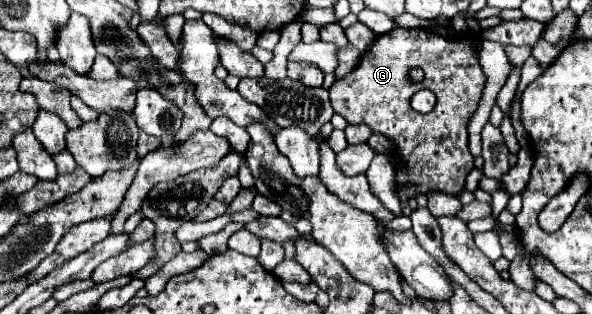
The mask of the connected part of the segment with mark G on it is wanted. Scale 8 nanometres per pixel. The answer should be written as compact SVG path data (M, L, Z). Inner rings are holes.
M394 28L376 38L370 50L366 50L358 62L358 66L348 72L344 78L336 80L330 88L330 102L336 114L346 118L348 124L366 124L372 132L380 132L394 140L396 144L396 184L400 192L400 200L408 200L410 196L428 194L432 190L442 190L446 194L460 194L464 190L464 180L468 172L474 168L474 158L468 152L468 116L476 110L480 100L480 92L484 88L484 74L476 60L476 40L446 40L436 36L424 28ZM422 68L424 82L412 84L408 82L408 70ZM428 88L436 94L436 106L428 114L418 114L410 108L410 98L414 92Z

